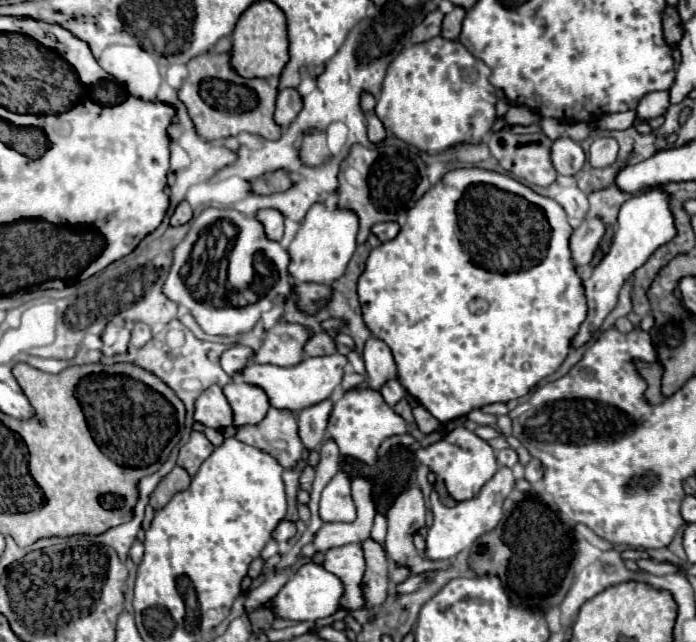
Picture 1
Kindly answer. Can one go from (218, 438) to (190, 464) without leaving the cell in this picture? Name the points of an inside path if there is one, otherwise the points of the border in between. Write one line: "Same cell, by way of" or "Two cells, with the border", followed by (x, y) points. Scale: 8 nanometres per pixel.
Two cells, with the border (193, 431), (201, 432), (202, 434), (204, 434), (207, 437), (207, 440), (209, 440), (209, 442), (211, 442), (211, 444), (213, 444), (215, 448)

